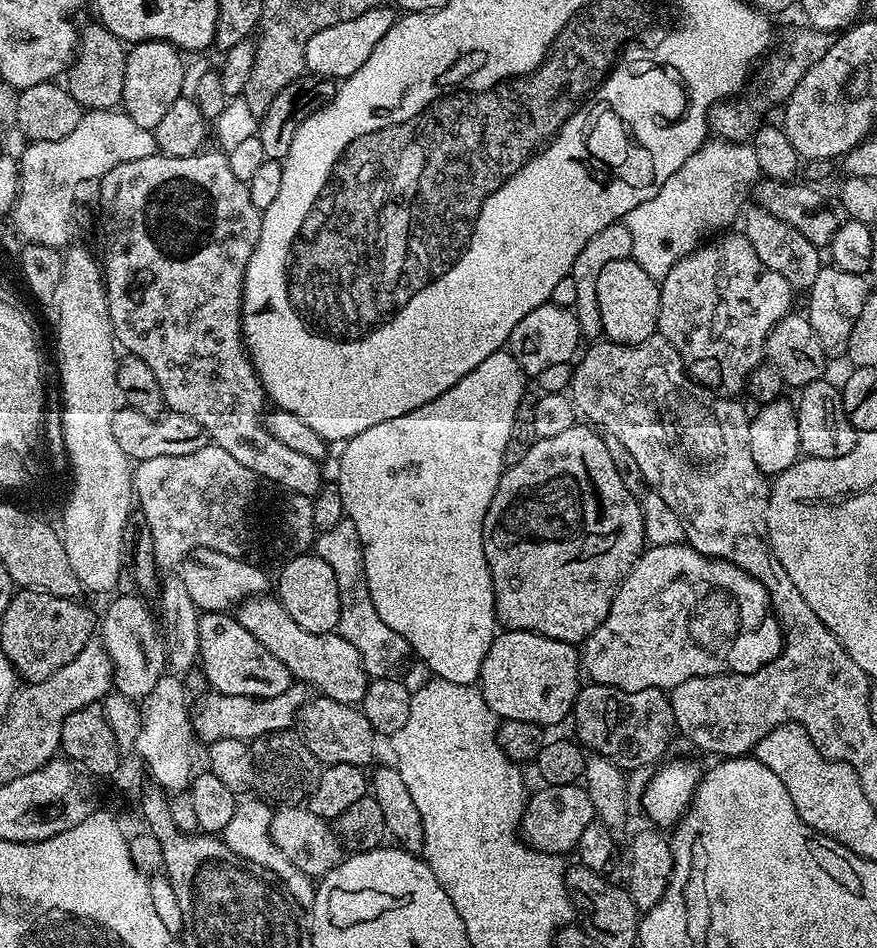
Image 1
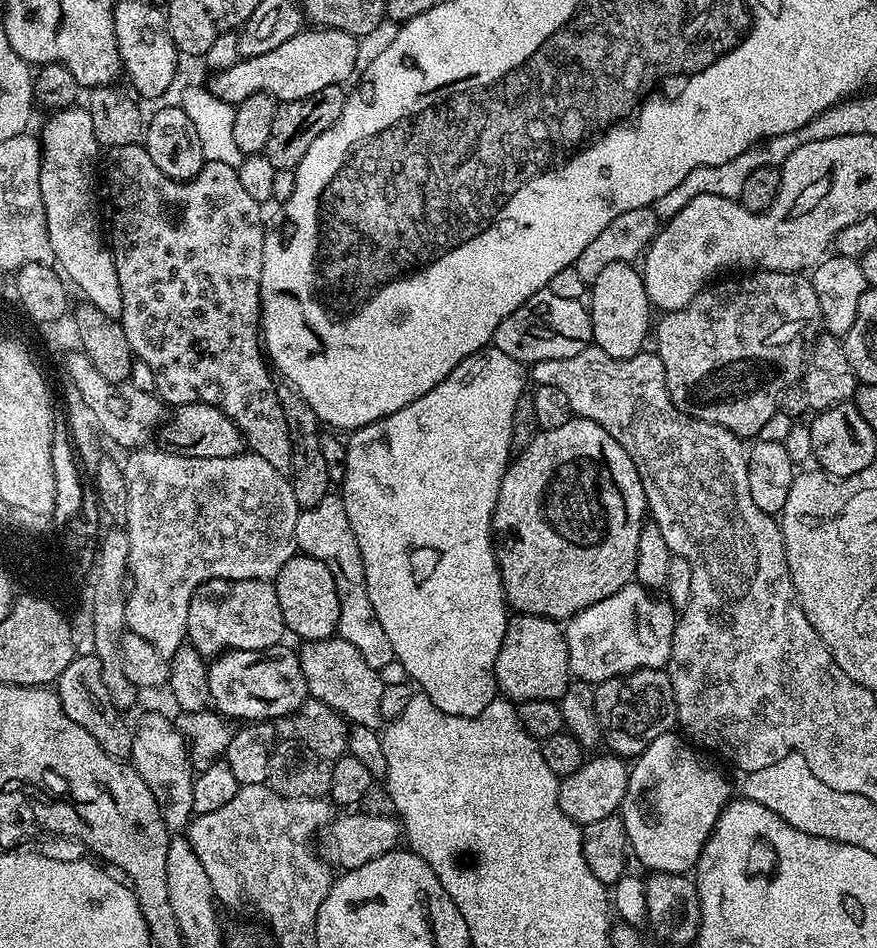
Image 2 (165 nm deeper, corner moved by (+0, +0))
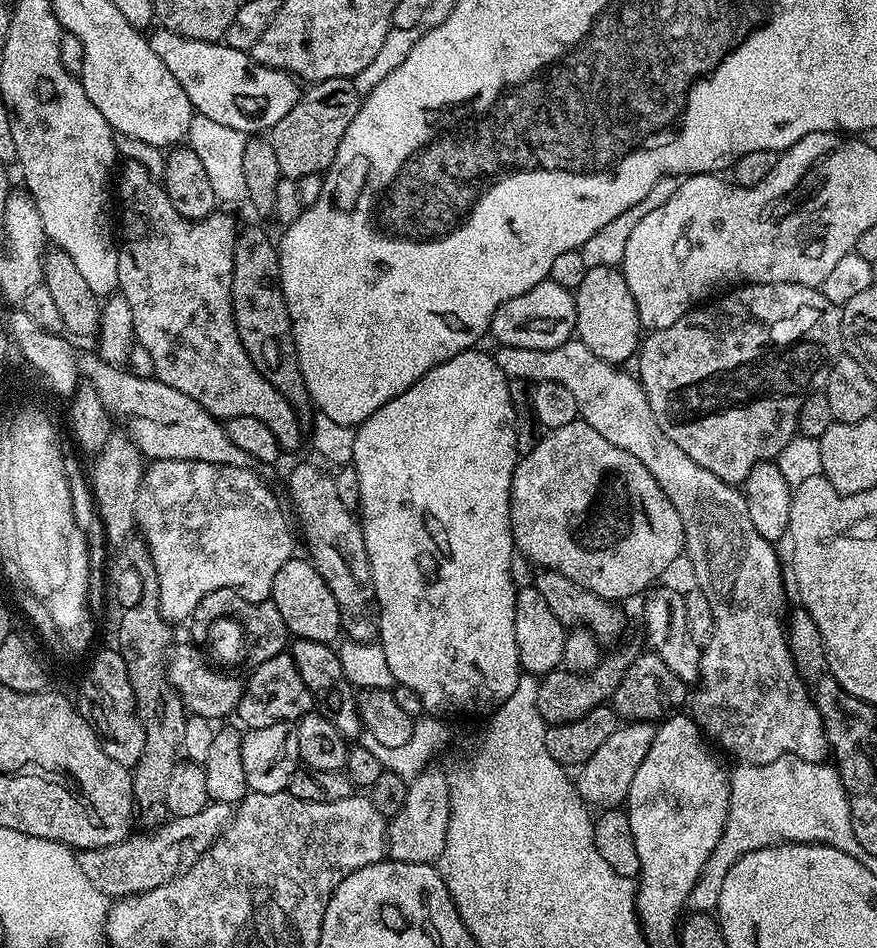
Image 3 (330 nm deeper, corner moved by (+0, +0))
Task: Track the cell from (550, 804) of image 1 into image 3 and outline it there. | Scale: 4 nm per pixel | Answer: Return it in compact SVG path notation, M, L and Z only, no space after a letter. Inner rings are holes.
M646 720L621 723L614 730L614 734L610 734L610 738L606 738L606 742L598 746L598 751L590 754L588 761L579 765L580 777L577 775L574 783L585 804L596 810L603 810L620 808L627 801L634 774L637 773L638 766L641 766L647 751L650 750L657 729L655 723Z

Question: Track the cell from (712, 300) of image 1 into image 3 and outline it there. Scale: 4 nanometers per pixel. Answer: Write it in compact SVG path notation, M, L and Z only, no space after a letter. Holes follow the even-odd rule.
M744 284L717 295L711 302L705 302L693 308L691 312L678 318L678 322L674 322L674 326L649 331L643 337L638 349L638 361L640 360L638 379L644 388L646 402L650 402L650 410L654 414L658 426L662 426L662 434L666 434L666 438L670 438L670 442L674 442L674 446L678 446L678 450L690 454L690 458L694 458L694 462L698 462L698 466L702 466L706 470L710 470L710 474L722 478L722 482L737 486L743 485L745 478L750 474L750 470L754 470L756 464L762 463L763 460L775 461L777 459L781 450L797 435L796 419L804 399L811 392L823 390L828 384L832 363L844 352L840 313L841 309L837 305L831 304L820 293L819 287L811 288L805 284Z

